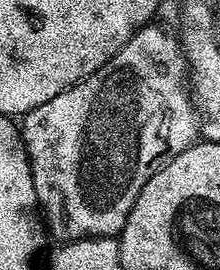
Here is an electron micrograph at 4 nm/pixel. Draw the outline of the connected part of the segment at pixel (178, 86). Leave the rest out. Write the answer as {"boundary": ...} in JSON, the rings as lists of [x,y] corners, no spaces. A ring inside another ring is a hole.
{"boundary":[[[148,25],[137,31],[111,62],[75,86],[55,94],[51,102],[43,102],[43,106],[24,113],[24,120],[23,139],[33,178],[43,193],[44,203],[46,200],[61,207],[61,220],[73,238],[116,237],[124,232],[143,186],[151,182],[160,168],[199,140],[199,112],[187,91],[187,61],[178,56],[169,37],[162,37],[161,32]]]}

